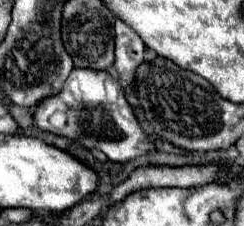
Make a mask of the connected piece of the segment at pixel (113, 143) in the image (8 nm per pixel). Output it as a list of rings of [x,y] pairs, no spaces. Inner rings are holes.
[[[73,69],[59,93],[49,95],[35,105],[33,123],[41,131],[67,137],[87,149],[99,149],[113,163],[127,163],[139,155],[145,155],[147,151],[153,151],[147,135],[143,133],[137,117],[133,115],[125,99],[125,91],[121,91],[119,81],[107,71]]]

